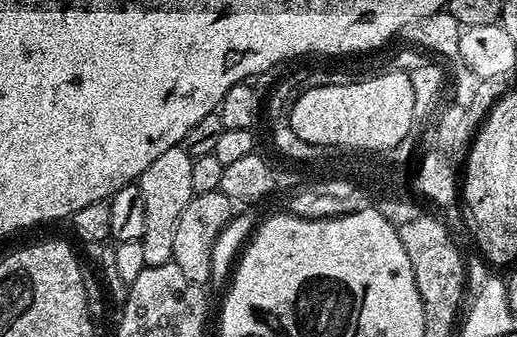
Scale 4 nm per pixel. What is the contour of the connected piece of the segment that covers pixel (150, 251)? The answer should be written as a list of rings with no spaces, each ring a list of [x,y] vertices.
[[[182,145],[161,152],[149,168],[137,179],[141,188],[141,200],[145,200],[145,232],[142,236],[142,251],[145,266],[160,266],[173,259],[173,236],[177,232],[177,220],[185,212],[185,204],[196,194],[193,188],[193,164],[183,151]]]

